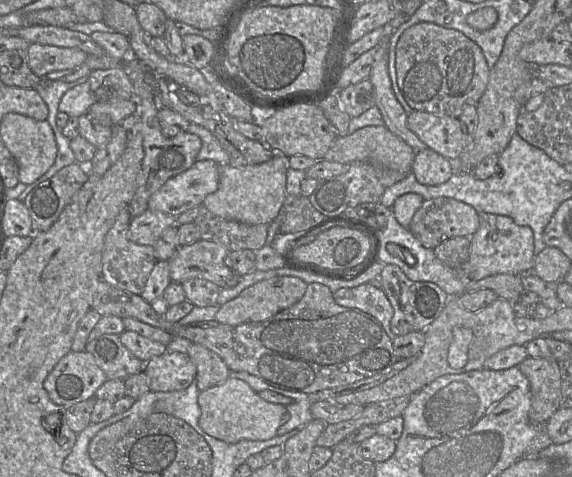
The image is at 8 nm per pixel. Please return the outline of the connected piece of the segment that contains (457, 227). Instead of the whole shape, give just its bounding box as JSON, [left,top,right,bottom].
[410,197,480,249]

